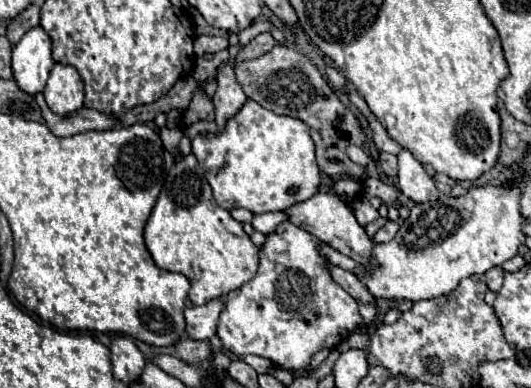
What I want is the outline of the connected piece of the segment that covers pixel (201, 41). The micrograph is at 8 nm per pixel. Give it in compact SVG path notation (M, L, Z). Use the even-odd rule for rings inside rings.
M197 35L194 39L193 49L196 57L203 57L207 53L214 54L220 50L227 49L227 39Z

